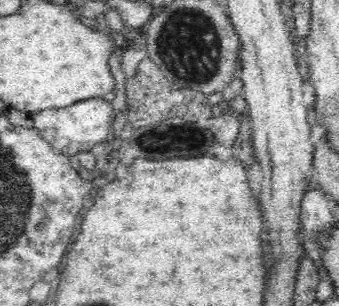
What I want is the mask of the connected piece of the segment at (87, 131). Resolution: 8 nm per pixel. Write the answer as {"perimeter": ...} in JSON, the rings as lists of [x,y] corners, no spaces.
{"perimeter":[[[92,98],[73,103],[68,107],[47,109],[32,114],[32,127],[40,132],[40,137],[44,138],[52,150],[70,157],[80,152],[90,152],[97,143],[106,140],[115,113],[112,101]]]}

